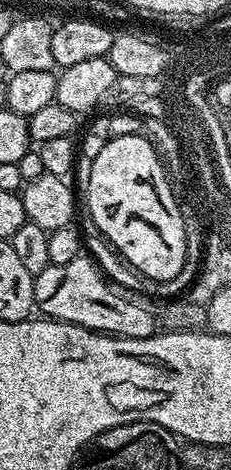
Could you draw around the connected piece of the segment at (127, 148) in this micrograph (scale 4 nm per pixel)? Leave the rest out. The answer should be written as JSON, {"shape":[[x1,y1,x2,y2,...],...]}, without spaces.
{"shape":[[142,134,112,138,92,161,86,207,111,246,147,281,176,278,185,264,186,236,178,197,157,150]]}

